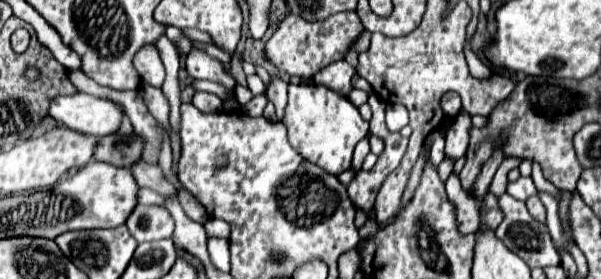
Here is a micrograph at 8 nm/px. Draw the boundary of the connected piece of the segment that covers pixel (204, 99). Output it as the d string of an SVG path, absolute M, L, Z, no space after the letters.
M195 92L191 102L203 112L217 112L221 108L221 98L209 92Z

